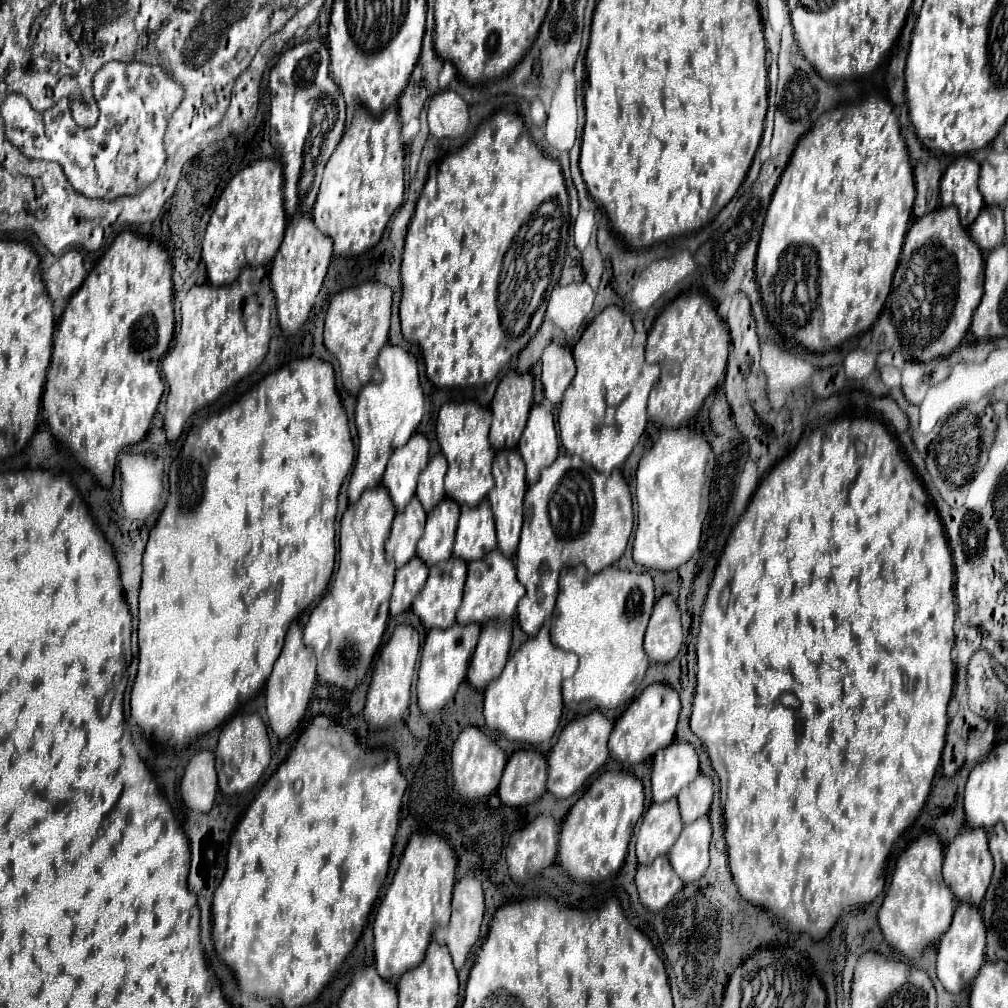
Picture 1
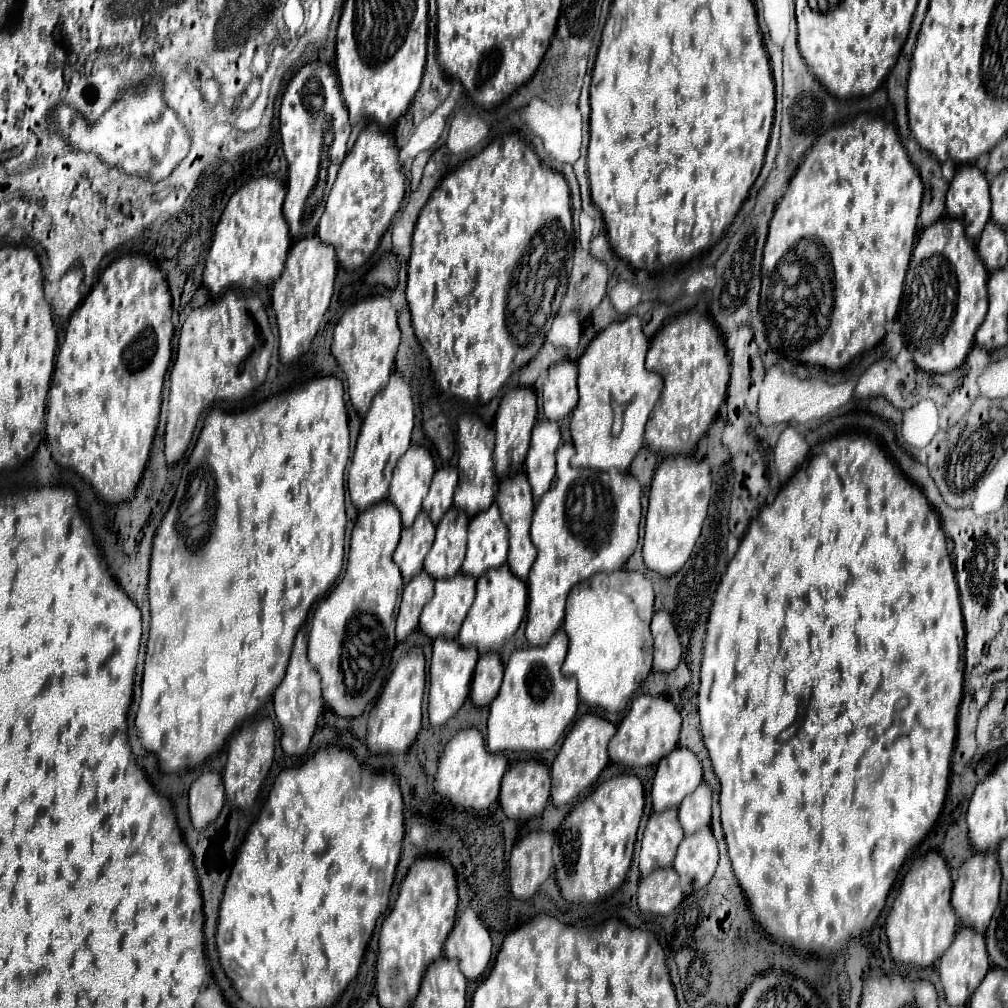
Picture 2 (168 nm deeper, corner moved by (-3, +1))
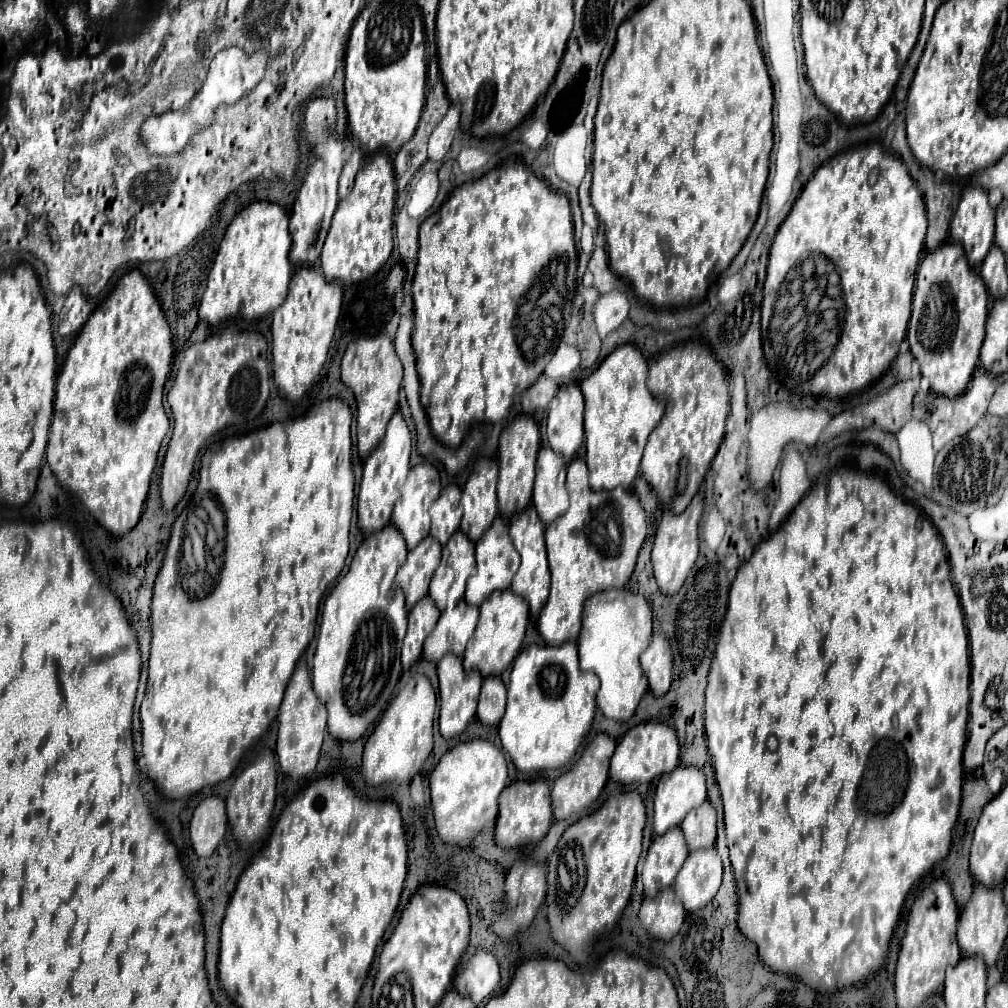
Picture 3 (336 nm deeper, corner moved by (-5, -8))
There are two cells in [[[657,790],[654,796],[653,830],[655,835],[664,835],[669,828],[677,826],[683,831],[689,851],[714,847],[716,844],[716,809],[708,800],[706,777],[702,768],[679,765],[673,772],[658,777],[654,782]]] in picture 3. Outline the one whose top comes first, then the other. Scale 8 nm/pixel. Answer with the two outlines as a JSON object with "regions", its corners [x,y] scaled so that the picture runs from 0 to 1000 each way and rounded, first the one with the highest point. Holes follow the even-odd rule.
{"regions":[[[[674,759],[668,766],[653,771],[649,780],[651,778],[652,784],[647,785],[650,798],[647,819],[650,828],[659,828],[664,821],[675,819],[683,806],[702,794],[699,767],[696,762],[690,760]]],[[[703,794],[683,806],[675,817],[684,844],[710,837],[710,803]]]]}

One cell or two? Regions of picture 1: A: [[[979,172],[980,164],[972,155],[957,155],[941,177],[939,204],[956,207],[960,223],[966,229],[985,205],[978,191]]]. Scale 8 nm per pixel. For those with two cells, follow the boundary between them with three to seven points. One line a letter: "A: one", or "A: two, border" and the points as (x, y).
A: one

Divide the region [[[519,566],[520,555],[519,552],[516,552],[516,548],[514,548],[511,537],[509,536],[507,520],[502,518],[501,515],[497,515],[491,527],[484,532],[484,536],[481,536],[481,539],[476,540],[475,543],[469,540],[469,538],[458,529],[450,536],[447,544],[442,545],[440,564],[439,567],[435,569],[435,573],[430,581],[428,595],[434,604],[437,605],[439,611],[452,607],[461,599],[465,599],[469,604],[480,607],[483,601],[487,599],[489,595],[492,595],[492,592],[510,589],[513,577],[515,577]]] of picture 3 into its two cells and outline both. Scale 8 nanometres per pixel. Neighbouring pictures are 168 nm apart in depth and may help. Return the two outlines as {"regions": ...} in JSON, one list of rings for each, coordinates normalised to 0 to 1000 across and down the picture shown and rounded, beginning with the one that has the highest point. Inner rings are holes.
{"regions":[[[[497,511],[492,512],[487,523],[480,528],[480,532],[477,532],[477,535],[472,536],[470,540],[472,566],[464,573],[460,594],[465,599],[476,602],[479,596],[485,590],[488,590],[488,587],[506,584],[509,572],[511,572],[511,568],[516,562],[516,551],[515,548],[512,548],[505,532],[503,516],[498,514]]],[[[456,525],[438,541],[437,560],[425,583],[425,590],[436,606],[460,594],[464,573],[472,566],[470,547],[470,538]]]]}

